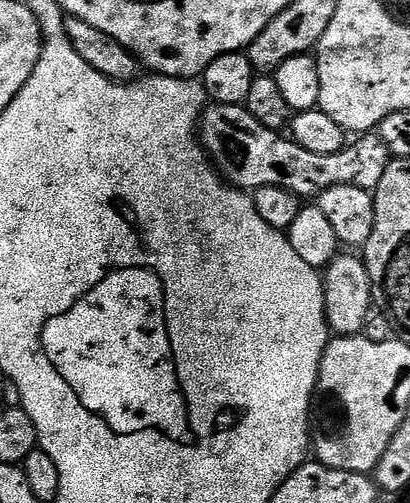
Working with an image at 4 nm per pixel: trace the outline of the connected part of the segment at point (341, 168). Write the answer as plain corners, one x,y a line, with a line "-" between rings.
213,104
206,107
199,124
203,147
211,157
216,171
232,187
256,190
279,186
302,198
325,192
335,186
354,184
359,188
376,190
383,170
387,170
390,154
380,135
365,134
350,143
339,154
311,154
291,138
284,140
281,132
272,132
240,104

